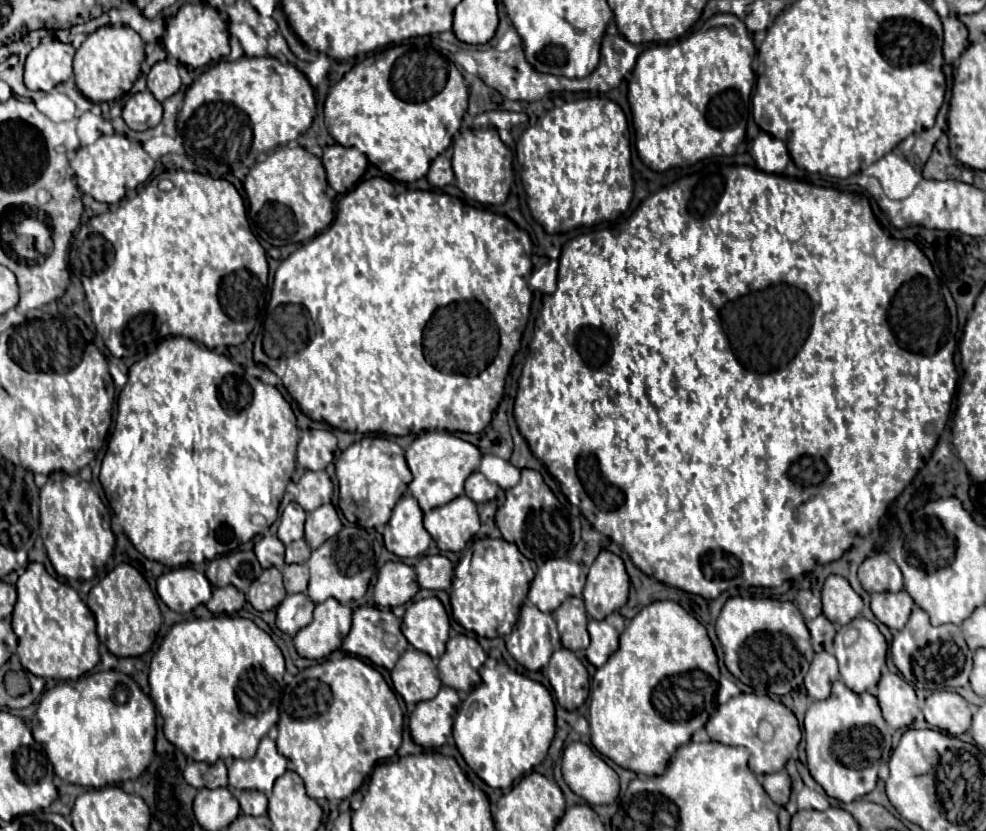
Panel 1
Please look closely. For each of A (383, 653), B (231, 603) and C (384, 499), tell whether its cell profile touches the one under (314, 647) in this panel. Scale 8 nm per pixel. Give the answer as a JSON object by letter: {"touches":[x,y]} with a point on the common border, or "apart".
{"A":{"touches":[349,629]},"B":"apart","C":"apart"}

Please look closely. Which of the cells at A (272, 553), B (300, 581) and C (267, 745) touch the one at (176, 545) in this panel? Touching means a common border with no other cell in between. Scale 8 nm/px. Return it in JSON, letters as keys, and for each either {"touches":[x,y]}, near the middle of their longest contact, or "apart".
{"A":{"touches":[260,535]},"B":"apart","C":"apart"}

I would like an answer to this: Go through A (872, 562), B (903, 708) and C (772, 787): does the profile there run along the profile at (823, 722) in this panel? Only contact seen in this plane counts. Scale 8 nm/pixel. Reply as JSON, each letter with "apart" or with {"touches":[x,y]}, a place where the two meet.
{"A":"apart","B":{"touches":[880,709]},"C":"apart"}

